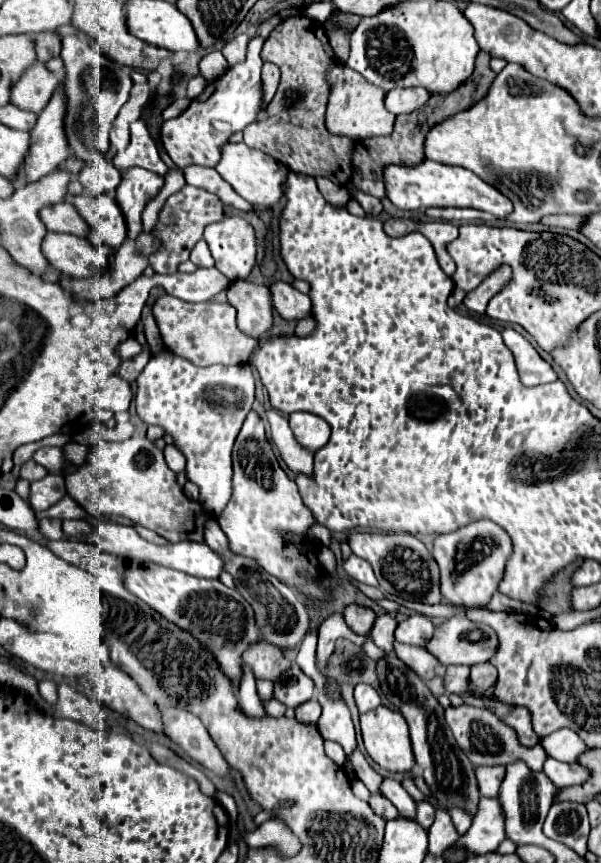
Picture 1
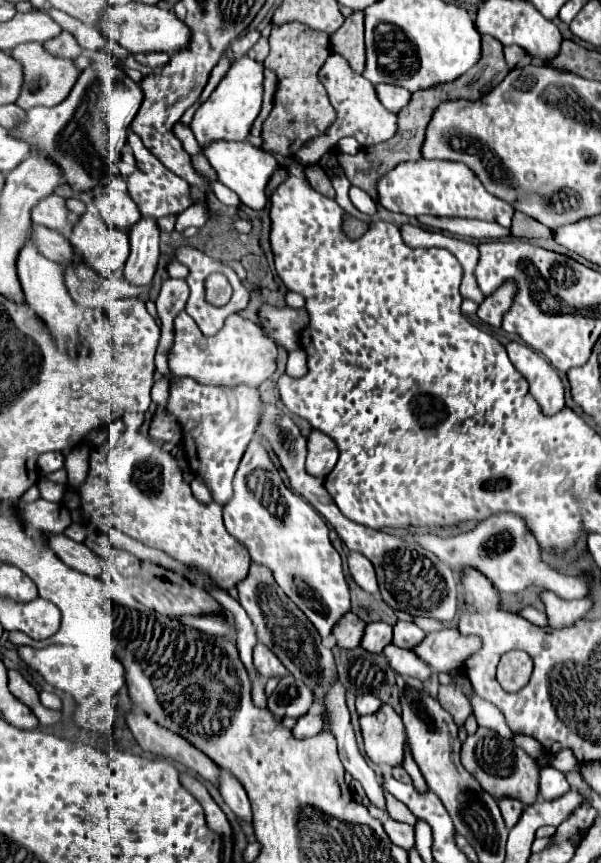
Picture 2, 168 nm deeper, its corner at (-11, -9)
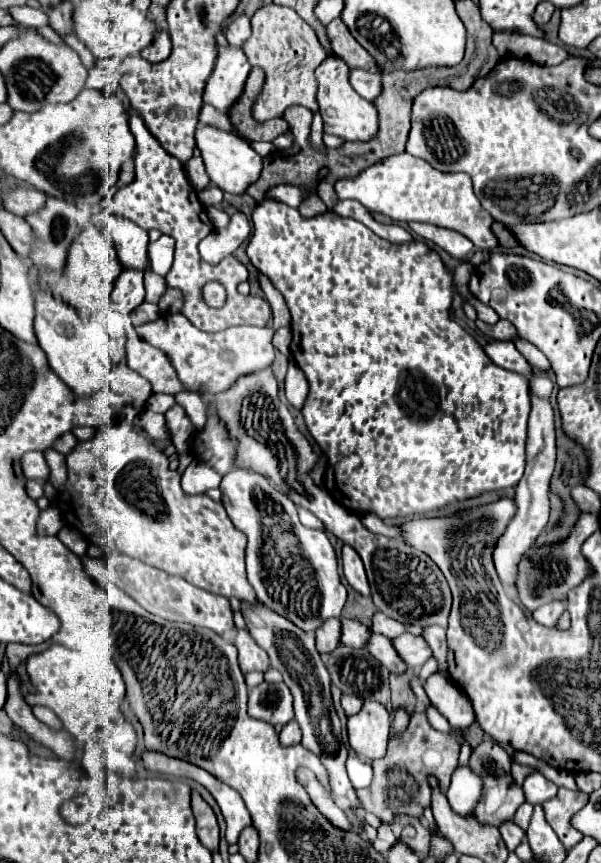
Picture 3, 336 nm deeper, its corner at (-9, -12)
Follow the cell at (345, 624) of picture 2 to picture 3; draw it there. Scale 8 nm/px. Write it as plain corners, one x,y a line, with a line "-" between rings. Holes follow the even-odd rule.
340,618
326,620
316,630
316,648
320,652
334,652
340,646

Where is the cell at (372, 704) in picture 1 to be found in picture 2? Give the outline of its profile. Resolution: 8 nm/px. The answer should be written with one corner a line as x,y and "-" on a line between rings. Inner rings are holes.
360,695
360,697
356,697
356,711
358,711
358,715
370,715
370,713
378,711
380,705
382,703
374,695

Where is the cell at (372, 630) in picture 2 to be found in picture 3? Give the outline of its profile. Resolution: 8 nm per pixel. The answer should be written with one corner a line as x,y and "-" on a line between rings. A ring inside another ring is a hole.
342,620
342,644
350,648
366,648
372,630
356,620

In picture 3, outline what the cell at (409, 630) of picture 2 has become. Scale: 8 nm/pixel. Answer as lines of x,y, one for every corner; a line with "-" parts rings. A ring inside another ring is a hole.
376,612
376,616
374,616
374,624
372,624
372,632
382,634
382,636
394,640
396,636
400,636
400,634
406,632
406,626
400,624
398,620
392,620
392,618
384,616
382,612

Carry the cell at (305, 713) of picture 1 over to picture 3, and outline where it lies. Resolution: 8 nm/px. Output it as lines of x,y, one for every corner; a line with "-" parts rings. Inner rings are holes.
296,720
288,722
282,732
280,732
280,744
282,746
294,746
294,744
300,744
300,738
302,738
302,732
300,732
300,726
296,724

